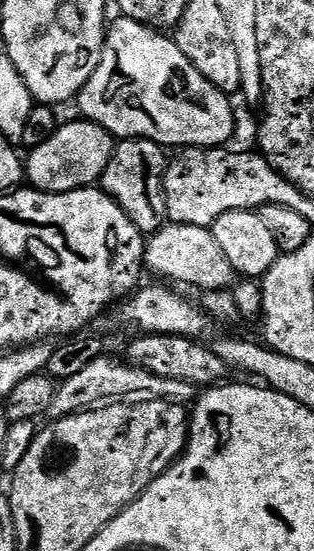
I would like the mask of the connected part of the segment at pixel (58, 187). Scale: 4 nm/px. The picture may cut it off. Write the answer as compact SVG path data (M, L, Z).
M76 118L70 124L62 123L43 146L32 149L23 168L32 187L41 192L74 192L76 188L88 188L100 181L107 162L111 162L115 137L106 128L84 118Z

